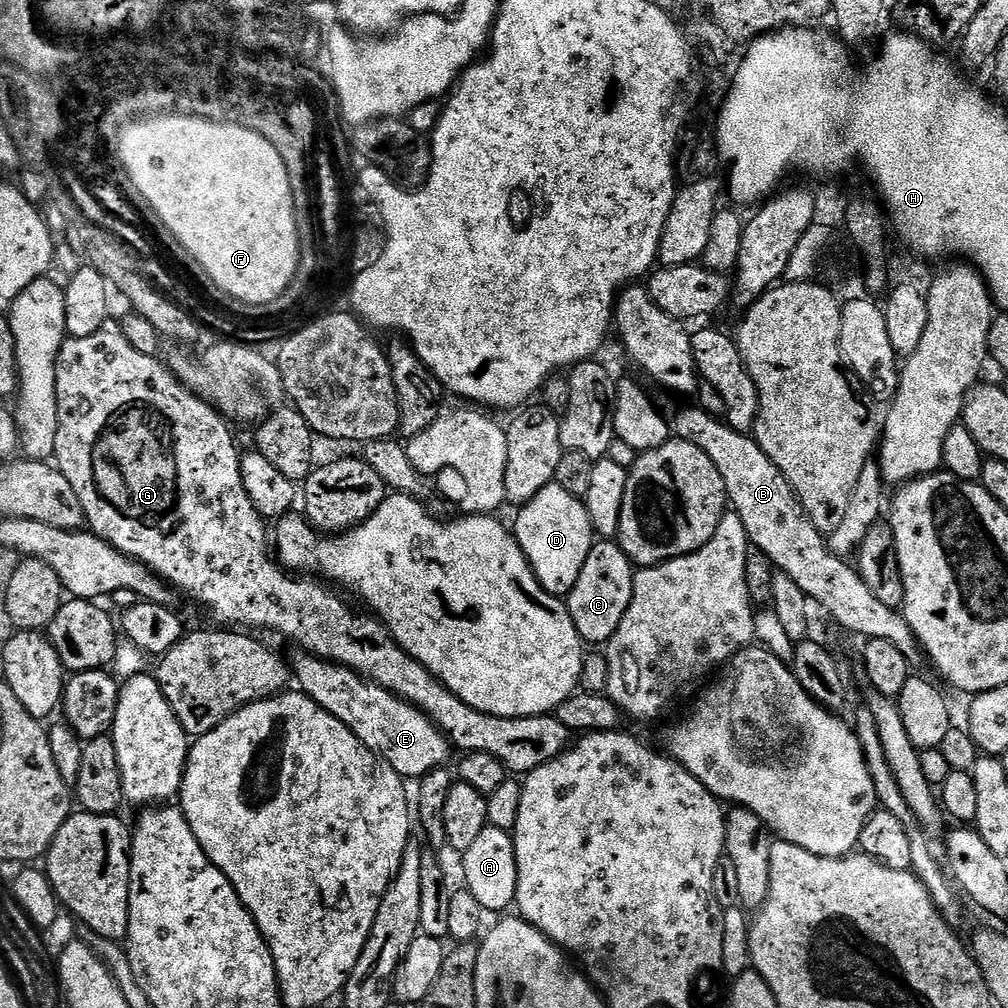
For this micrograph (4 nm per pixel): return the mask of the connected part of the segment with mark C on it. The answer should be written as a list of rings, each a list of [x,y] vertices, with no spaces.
[[[604,538],[593,543],[586,558],[586,566],[582,566],[578,582],[574,582],[566,597],[568,613],[585,645],[607,645],[614,630],[618,630],[618,622],[622,622],[622,614],[626,614],[630,606],[634,590],[633,575],[634,566],[628,561],[615,539]]]

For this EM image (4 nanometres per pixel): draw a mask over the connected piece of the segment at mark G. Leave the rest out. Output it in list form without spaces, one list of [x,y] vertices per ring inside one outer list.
[[[107,322],[96,334],[92,334],[88,338],[68,336],[58,352],[58,432],[54,464],[60,469],[61,474],[66,478],[66,482],[70,482],[70,486],[74,486],[74,494],[78,494],[78,502],[82,502],[82,510],[90,531],[96,536],[102,537],[107,544],[112,544],[122,554],[126,554],[138,561],[139,564],[151,568],[161,580],[171,585],[177,593],[185,592],[194,603],[201,604],[220,623],[217,625],[231,626],[236,630],[269,628],[270,631],[277,632],[278,635],[285,636],[288,640],[293,640],[298,646],[297,649],[310,652],[314,656],[320,656],[323,660],[331,660],[332,663],[340,665],[341,668],[354,670],[365,680],[370,680],[388,692],[393,692],[398,698],[402,698],[422,714],[426,714],[426,718],[430,718],[430,722],[448,737],[449,745],[453,749],[460,748],[461,753],[481,752],[482,754],[490,754],[490,758],[498,758],[498,762],[502,762],[509,773],[527,774],[538,770],[538,766],[542,766],[568,751],[573,743],[574,733],[566,726],[562,726],[562,722],[558,722],[558,718],[554,714],[527,716],[526,718],[498,718],[494,714],[482,714],[478,710],[474,710],[474,706],[466,706],[466,702],[462,702],[462,698],[458,698],[441,680],[434,678],[434,674],[430,674],[430,670],[426,670],[426,666],[422,666],[414,658],[410,658],[410,654],[406,654],[406,650],[402,650],[402,646],[398,646],[396,639],[388,633],[386,625],[380,623],[375,615],[363,616],[358,609],[351,608],[338,593],[331,592],[331,590],[336,590],[325,586],[319,579],[297,578],[293,573],[285,570],[279,559],[270,551],[269,525],[254,506],[254,502],[242,482],[242,466],[240,465],[242,452],[238,447],[238,440],[234,432],[232,436],[231,430],[228,429],[231,428],[229,421],[225,420],[215,408],[211,408],[201,396],[195,396],[172,373],[171,367],[165,361],[163,364],[162,361],[163,359],[150,354],[142,354],[142,350],[136,350],[126,338],[126,334],[120,332],[119,323],[116,322]]]

